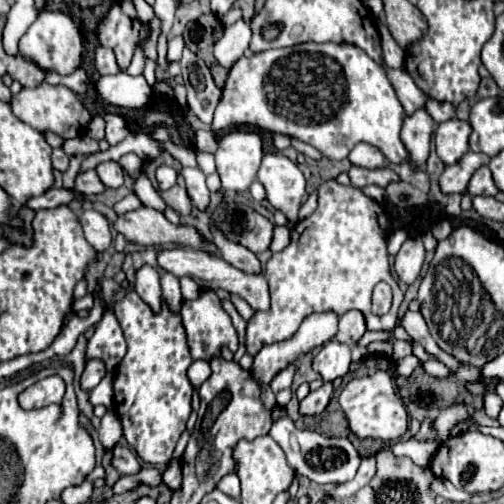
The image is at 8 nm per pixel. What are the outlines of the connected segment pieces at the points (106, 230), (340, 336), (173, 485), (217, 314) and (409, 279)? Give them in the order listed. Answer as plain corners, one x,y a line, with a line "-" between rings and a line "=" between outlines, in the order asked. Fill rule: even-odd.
85,210
79,218
81,226
83,226
83,232
85,232
85,238
87,242
97,250
97,252
103,252
111,246
111,228
109,228
109,222
103,214
95,212
95,210
=
357,310
345,312
339,318
339,332
335,336
335,340
347,344
347,346
355,346
355,342
365,334
365,322
363,322
363,314
359,314
=
171,462
163,474
163,484
171,490
179,490
181,488
181,466
179,462
=
205,290
197,300
185,300
181,308
181,322
187,334
187,344
189,344
189,352
193,360
211,360
213,356
221,356
219,354
221,346
227,346
231,352
235,352
239,346
237,332
231,324
231,318
221,308
219,298
213,290
=
421,236
407,238
399,254
395,256
395,272
405,284
413,284
421,272
423,262
425,262
425,248

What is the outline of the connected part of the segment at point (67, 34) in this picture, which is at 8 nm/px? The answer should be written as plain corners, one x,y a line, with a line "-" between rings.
41,10
37,20
29,26
29,30
19,40
19,54
23,54
25,58
31,58
43,70
71,74
81,66
81,54
83,54
83,38
81,38
79,24
65,12

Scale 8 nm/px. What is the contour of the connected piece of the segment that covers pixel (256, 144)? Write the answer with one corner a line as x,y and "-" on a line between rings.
229,132
215,152
223,190
247,192
261,164
261,138
255,132

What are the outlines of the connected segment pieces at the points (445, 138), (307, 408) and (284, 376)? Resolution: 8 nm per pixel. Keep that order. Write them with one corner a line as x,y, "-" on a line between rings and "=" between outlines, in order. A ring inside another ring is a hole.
447,120
437,126
435,146
445,166
457,164
463,158
463,154
469,150
469,134
471,126
469,122
463,120
=
325,382
319,390
311,390
301,402
299,402
299,412
303,416
311,416
311,414
321,414
325,410
325,406
329,404
333,394
333,388
329,382
=
293,364
293,366
289,366
287,370
279,372
279,374
277,374
277,378
269,384
269,386
271,386
271,390
277,394
277,392
279,392
279,390
283,390
283,388
291,388
291,382
293,382
293,374
295,374
295,370
297,370
297,366

